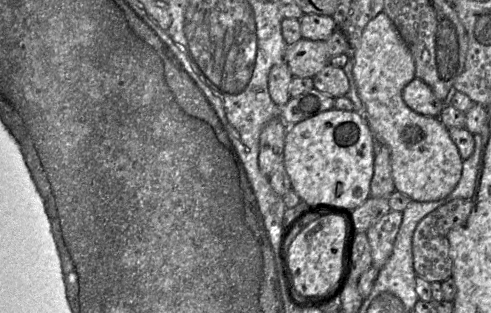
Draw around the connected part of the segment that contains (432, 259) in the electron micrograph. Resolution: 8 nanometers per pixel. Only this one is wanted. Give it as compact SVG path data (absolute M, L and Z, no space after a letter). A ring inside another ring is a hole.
M456 198L438 207L418 223L413 235L413 263L418 277L422 277L430 283L443 282L452 277L448 234L451 229L467 221L472 207L472 199Z

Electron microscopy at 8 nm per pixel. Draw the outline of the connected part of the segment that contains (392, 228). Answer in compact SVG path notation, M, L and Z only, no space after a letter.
M390 210L366 231L376 268L381 269L391 256L402 220L403 212Z

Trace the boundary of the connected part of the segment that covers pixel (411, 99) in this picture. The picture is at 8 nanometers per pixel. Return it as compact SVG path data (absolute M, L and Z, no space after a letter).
M417 77L404 87L402 98L411 110L429 117L439 118L446 106L444 101L437 99L431 88Z

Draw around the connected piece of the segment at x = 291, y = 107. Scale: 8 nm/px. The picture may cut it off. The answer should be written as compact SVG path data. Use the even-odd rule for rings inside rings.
M313 88L297 97L291 97L281 108L281 119L287 125L294 125L319 113L334 108L335 98Z

